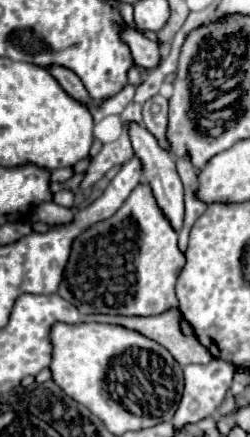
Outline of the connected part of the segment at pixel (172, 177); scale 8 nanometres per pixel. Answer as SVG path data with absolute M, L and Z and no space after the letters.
M129 124L129 134L131 134L133 150L141 158L141 162L143 162L145 180L151 186L151 190L153 190L153 194L157 198L159 208L169 218L171 226L175 230L181 230L181 226L183 226L183 184L181 184L179 174L175 170L175 158L171 154L167 154L165 150L159 150L159 144L155 142L155 136L151 132L147 132L145 128L141 128L139 124Z

